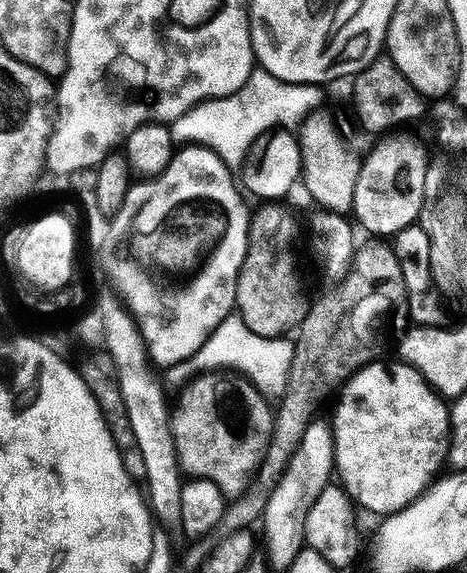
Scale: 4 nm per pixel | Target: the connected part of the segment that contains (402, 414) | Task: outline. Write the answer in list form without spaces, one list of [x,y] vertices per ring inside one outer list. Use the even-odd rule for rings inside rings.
[[[372,362],[360,368],[358,372],[346,380],[343,387],[338,389],[337,397],[339,401],[335,404],[335,413],[329,416],[331,426],[331,437],[335,443],[335,472],[338,483],[344,492],[351,497],[352,501],[360,509],[367,512],[379,512],[378,514],[390,514],[400,512],[405,506],[413,503],[421,494],[425,492],[429,485],[440,475],[439,467],[444,467],[447,458],[447,446],[451,442],[451,418],[448,405],[444,397],[440,396],[434,388],[428,384],[427,379],[412,366],[402,362],[395,364],[383,364],[384,362]]]

